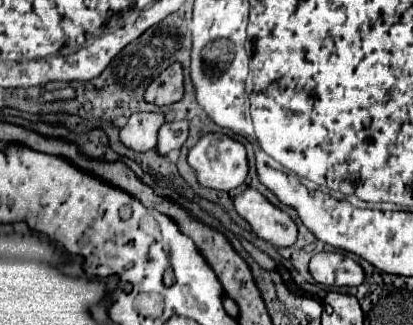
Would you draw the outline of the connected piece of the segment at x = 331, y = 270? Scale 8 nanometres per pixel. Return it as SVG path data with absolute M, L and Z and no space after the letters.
M317 253L309 263L309 271L317 283L323 285L361 285L365 271L361 265L341 253Z

